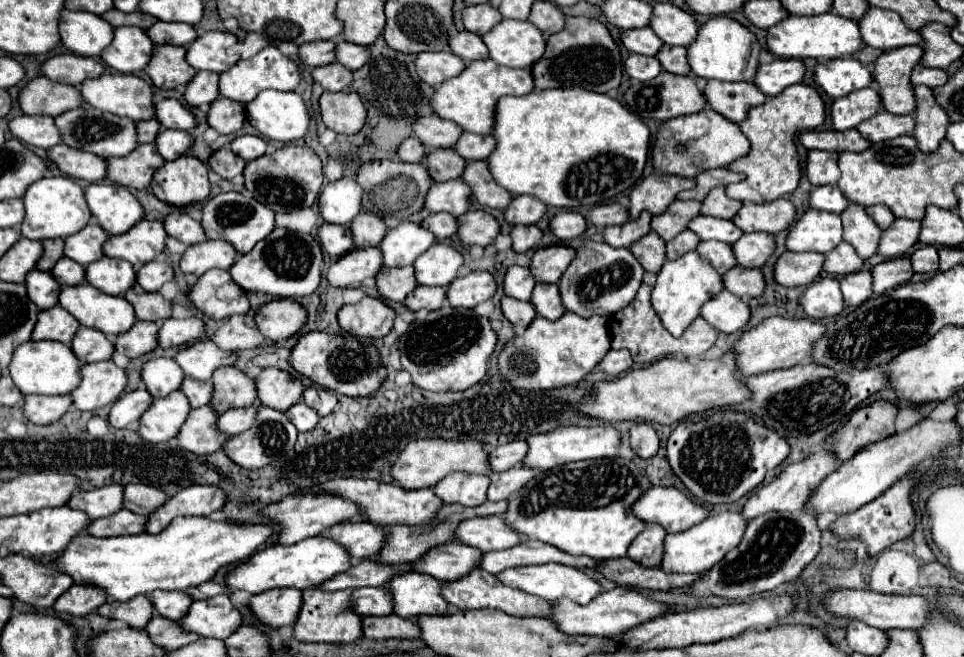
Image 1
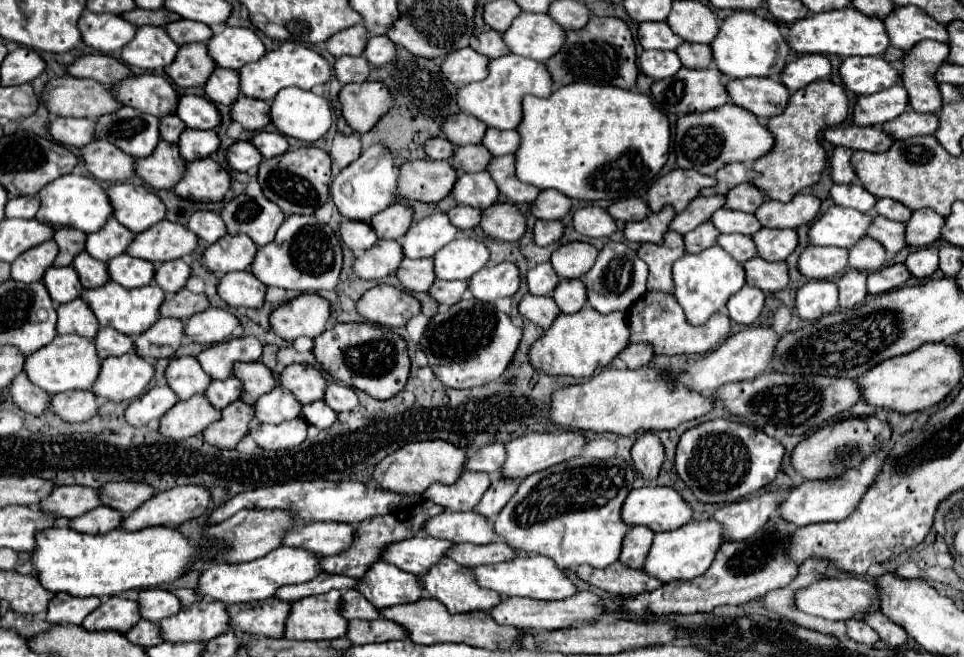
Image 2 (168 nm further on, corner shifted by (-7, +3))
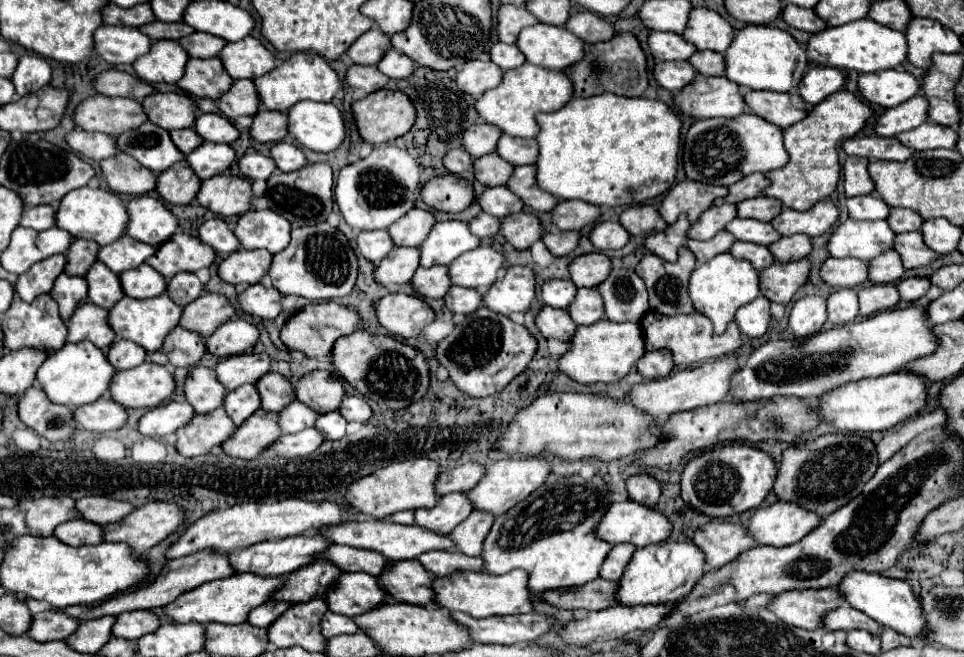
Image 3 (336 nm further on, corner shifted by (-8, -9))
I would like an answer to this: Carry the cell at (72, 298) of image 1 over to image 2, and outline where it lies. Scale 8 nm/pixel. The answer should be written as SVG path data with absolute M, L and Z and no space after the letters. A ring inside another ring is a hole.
M107 282L101 288L87 290L85 300L91 306L91 310L95 312L95 316L99 318L101 326L111 326L111 328L115 328L115 330L119 330L123 334L139 336L159 320L159 308L161 308L161 304L165 300L165 292L157 284L127 290L127 288L123 288L123 286L115 284L115 282Z

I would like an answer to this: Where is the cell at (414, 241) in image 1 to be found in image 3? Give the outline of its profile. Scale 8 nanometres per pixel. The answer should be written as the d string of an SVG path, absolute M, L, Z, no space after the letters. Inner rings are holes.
M448 220L432 226L432 232L426 236L420 246L420 266L430 268L436 264L450 264L462 252L468 252L480 244L480 238L472 236L466 222Z

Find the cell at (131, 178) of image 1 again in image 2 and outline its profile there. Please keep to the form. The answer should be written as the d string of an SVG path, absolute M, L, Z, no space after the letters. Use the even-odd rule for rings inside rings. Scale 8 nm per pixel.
M161 140L151 156L137 160L137 176L155 190L171 190L183 178L185 166L187 160L181 158L177 144Z

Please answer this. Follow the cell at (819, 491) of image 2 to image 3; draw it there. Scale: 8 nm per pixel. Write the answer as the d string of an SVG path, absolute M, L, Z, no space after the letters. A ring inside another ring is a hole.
M776 502L766 508L758 508L750 518L748 532L758 544L788 546L802 540L812 528L820 526L820 516L800 508L792 502Z

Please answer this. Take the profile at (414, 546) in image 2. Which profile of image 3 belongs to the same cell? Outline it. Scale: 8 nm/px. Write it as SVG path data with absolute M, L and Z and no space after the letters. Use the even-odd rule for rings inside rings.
M340 544L328 548L328 552L324 552L320 558L332 560L344 572L368 572L374 576L380 576L384 568L390 564L390 560L384 560L380 552L368 552L364 548L360 550L352 546L340 546Z

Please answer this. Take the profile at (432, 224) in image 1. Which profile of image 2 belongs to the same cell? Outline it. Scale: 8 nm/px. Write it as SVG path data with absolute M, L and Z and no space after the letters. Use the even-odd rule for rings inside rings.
M455 206L453 210L447 212L451 222L461 228L461 230L469 230L469 228L477 228L481 222L481 210L473 208L473 206Z

